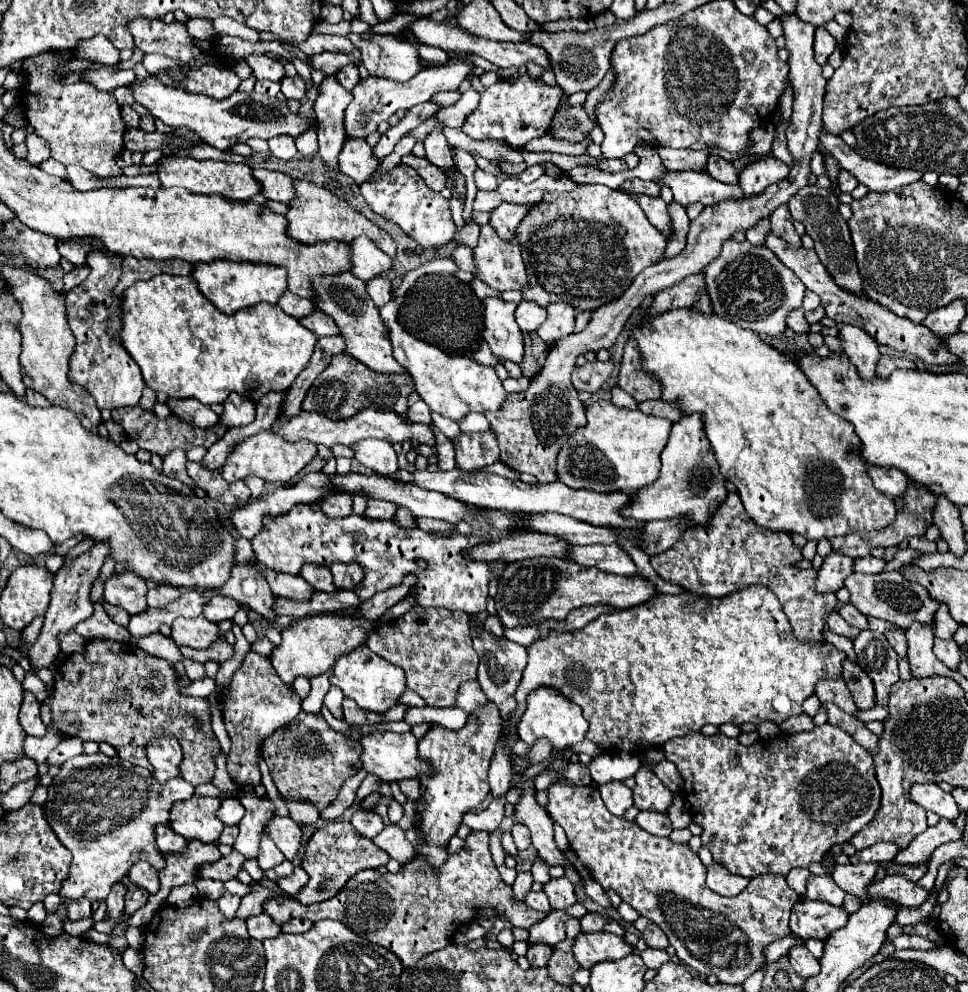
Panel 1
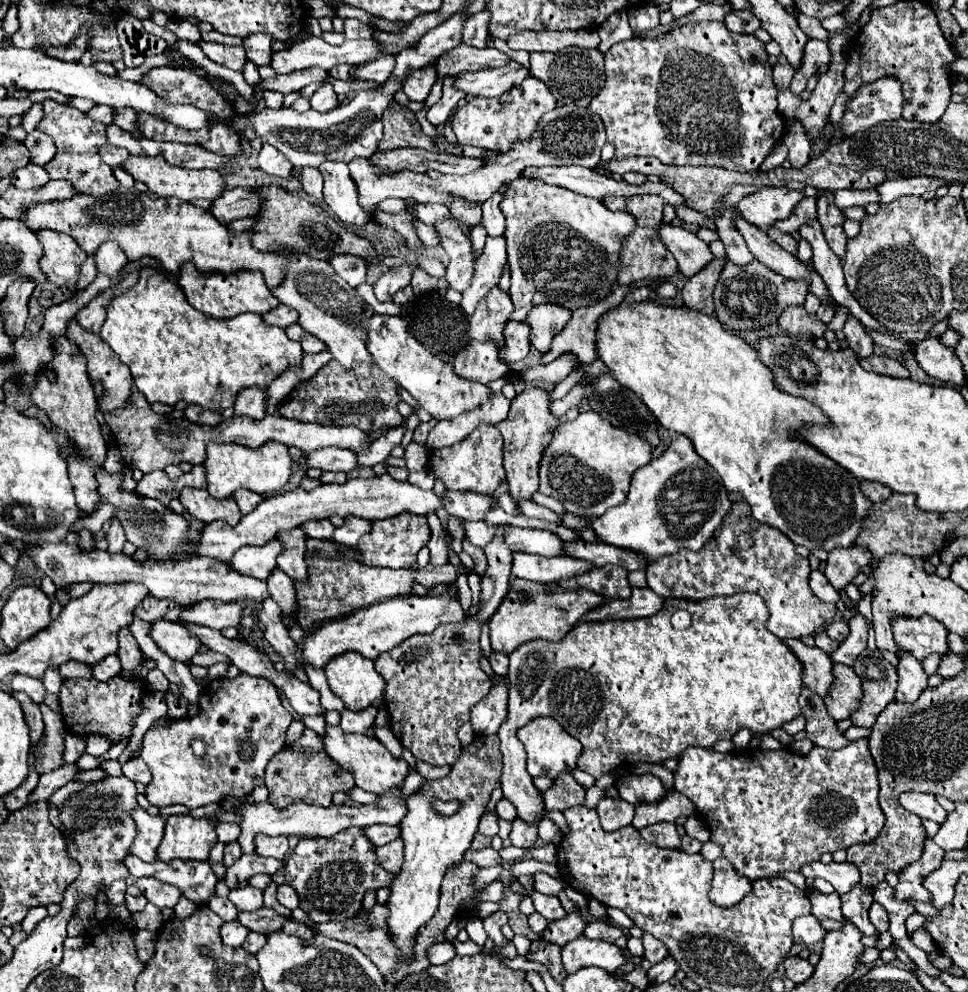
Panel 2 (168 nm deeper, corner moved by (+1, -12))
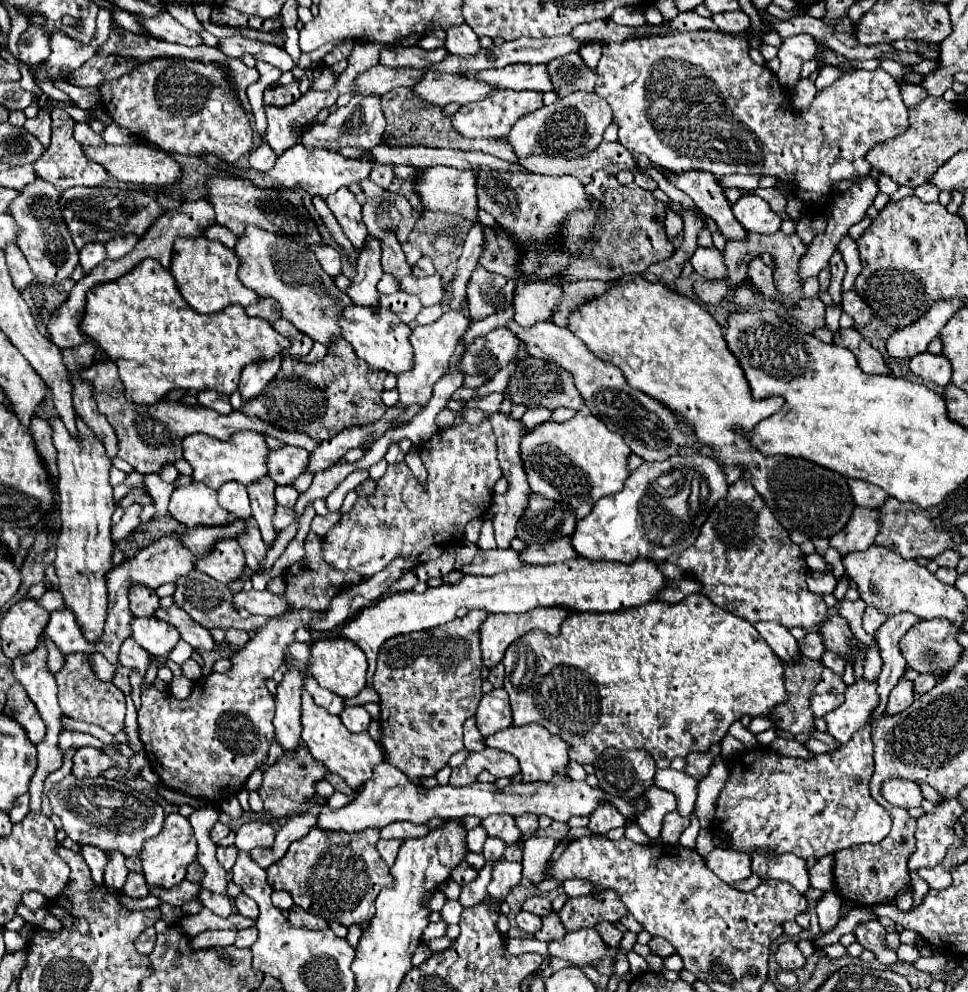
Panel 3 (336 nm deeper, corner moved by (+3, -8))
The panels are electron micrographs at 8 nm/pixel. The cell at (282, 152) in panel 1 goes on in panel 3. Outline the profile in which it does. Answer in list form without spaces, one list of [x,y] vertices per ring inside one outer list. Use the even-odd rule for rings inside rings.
[[[262,143],[260,147],[248,153],[248,165],[256,171],[268,171],[270,167],[274,167],[274,163],[276,163],[276,155],[274,151],[270,151],[270,147],[266,147],[266,143]]]

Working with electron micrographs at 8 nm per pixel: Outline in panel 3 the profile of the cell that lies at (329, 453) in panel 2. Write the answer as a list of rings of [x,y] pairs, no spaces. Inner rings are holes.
[[[288,445],[276,451],[268,451],[266,457],[268,477],[274,479],[274,483],[278,485],[290,485],[298,475],[304,473],[308,457],[310,453],[306,449],[288,447]]]

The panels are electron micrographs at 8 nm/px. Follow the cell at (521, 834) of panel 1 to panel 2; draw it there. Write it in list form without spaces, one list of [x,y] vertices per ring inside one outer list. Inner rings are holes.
[[[514,819],[512,823],[512,833],[510,833],[510,841],[514,847],[522,847],[522,849],[530,849],[538,839],[536,827],[528,827],[528,823],[520,823],[520,819]]]

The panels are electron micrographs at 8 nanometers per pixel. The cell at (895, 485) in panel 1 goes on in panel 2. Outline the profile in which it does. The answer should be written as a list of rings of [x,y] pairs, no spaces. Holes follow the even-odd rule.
[[[862,481],[862,491],[872,503],[882,503],[884,499],[888,499],[888,495],[892,495],[892,491],[888,487],[874,483],[874,481]]]

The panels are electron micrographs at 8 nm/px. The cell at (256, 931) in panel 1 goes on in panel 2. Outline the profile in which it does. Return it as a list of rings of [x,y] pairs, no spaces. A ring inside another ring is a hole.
[[[250,931],[242,947],[244,947],[248,953],[254,953],[254,955],[256,955],[256,953],[266,945],[266,941],[268,941],[268,939],[266,939],[266,935],[256,933],[256,931]]]

